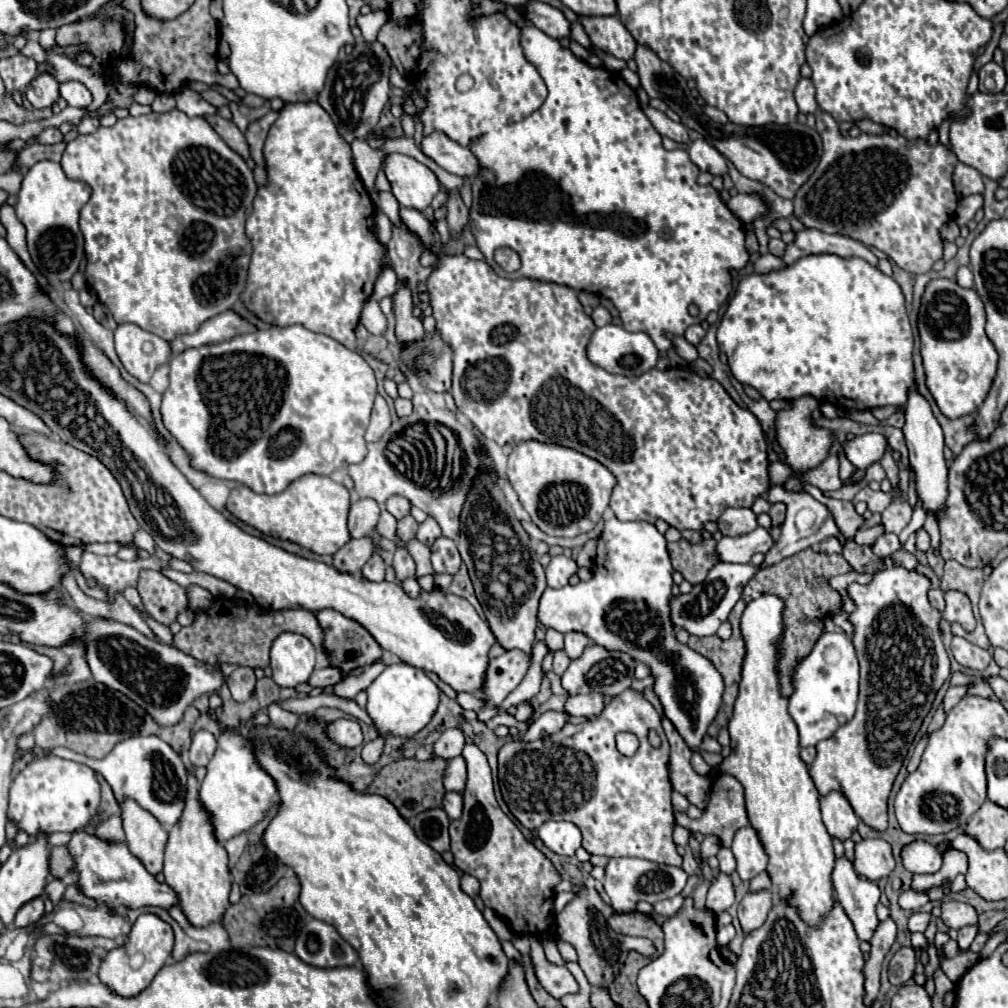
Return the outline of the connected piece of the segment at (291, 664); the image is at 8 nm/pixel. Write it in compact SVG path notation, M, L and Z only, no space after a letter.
M282 632L270 648L270 668L272 668L272 678L278 686L284 688L294 688L300 682L308 682L312 670L316 664L316 650L312 646L312 642L296 632Z

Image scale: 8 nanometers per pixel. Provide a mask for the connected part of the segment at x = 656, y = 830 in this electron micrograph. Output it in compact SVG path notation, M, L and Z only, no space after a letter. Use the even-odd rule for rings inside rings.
M624 690L622 694L614 696L610 702L606 702L604 710L578 724L578 726L566 726L574 728L574 734L568 736L568 732L560 730L554 736L542 738L538 742L520 742L512 740L500 748L498 754L498 778L500 778L500 790L502 798L508 804L510 812L518 818L522 826L528 830L536 830L546 820L568 820L574 822L582 830L582 848L590 854L600 856L634 856L644 858L658 864L670 864L670 866L682 866L682 856L676 852L676 844L672 842L672 830L674 830L674 810L672 810L672 784L668 778L668 754L670 746L664 736L664 730L660 726L660 716L656 708L644 698L638 690ZM656 730L662 738L660 748L652 748L648 744L648 732ZM618 732L632 732L640 740L640 748L632 758L622 756L616 750L614 736Z

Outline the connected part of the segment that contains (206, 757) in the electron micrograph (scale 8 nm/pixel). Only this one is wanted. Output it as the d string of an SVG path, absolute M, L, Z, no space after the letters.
M198 730L192 736L192 748L190 748L190 764L192 766L206 766L212 760L212 754L216 750L216 738L208 730Z

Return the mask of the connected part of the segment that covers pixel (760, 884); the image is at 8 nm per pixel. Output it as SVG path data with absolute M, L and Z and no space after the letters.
M762 870L758 876L754 876L754 878L750 880L750 888L752 888L752 890L764 890L764 888L768 888L768 886L772 886L772 880L770 880L768 870Z

